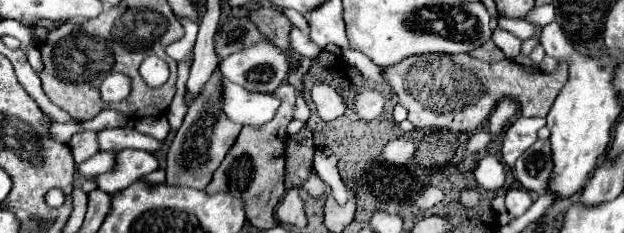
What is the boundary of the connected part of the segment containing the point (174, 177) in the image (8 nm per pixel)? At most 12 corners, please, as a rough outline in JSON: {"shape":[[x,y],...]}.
{"shape":[[217,71],[185,113],[165,183],[205,189],[241,131]]}

